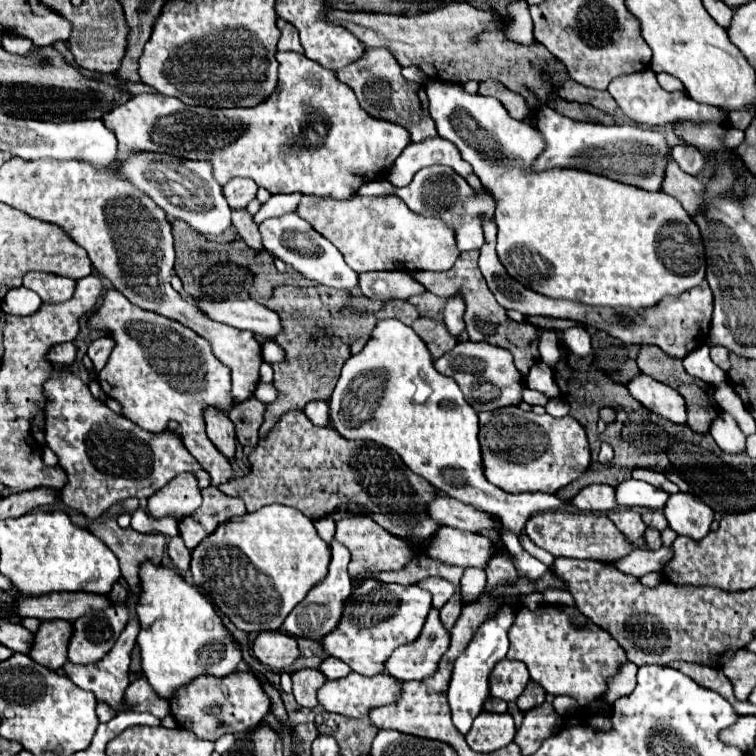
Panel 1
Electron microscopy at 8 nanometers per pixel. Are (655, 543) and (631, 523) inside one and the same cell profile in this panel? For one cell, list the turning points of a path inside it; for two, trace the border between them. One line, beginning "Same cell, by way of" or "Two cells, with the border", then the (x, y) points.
Two cells, with the border (644, 547), (643, 533), (647, 530), (648, 526)

